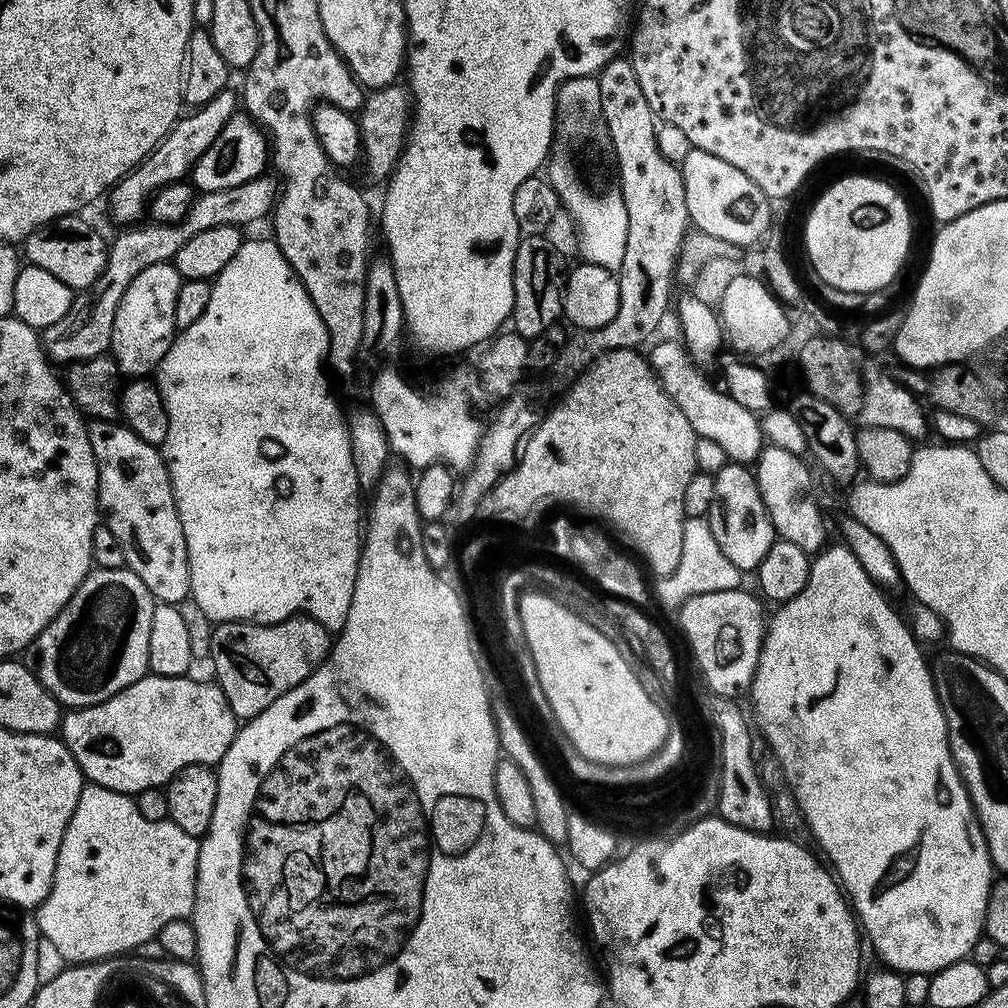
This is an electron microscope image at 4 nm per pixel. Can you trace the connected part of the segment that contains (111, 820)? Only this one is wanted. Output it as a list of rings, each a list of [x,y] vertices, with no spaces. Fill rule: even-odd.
[[[87,783],[82,794],[79,795],[78,806],[71,815],[67,824],[66,833],[63,834],[62,846],[59,847],[58,862],[55,863],[55,874],[52,879],[50,894],[36,910],[36,924],[39,926],[41,937],[56,950],[57,954],[68,964],[95,963],[124,952],[129,953],[134,947],[146,940],[157,937],[162,928],[168,928],[175,919],[189,919],[195,904],[197,862],[200,853],[200,843],[197,837],[186,834],[169,820],[150,822],[143,818],[138,810],[135,799],[125,792],[110,790],[108,787]]]

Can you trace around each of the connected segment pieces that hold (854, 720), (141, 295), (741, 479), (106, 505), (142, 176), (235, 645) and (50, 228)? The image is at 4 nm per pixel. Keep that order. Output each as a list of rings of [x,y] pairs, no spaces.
[[[838,542],[832,546],[825,547],[812,560],[812,573],[802,594],[783,601],[777,607],[780,609],[773,616],[771,613],[767,621],[760,646],[760,661],[757,662],[750,687],[752,712],[756,715],[754,724],[756,728],[760,727],[785,782],[792,787],[790,795],[796,802],[803,823],[808,823],[817,846],[828,855],[827,863],[844,896],[850,901],[851,910],[858,917],[859,927],[867,943],[869,940],[873,950],[880,955],[879,963],[901,974],[940,972],[946,966],[971,957],[972,947],[982,937],[986,902],[994,883],[988,843],[984,840],[984,832],[980,829],[968,791],[950,754],[946,714],[938,702],[929,661],[926,656],[924,660],[919,642],[912,637],[903,618],[892,609],[880,585],[870,579],[866,570],[862,570],[862,562],[858,562],[847,544]]]
[[[175,263],[155,264],[146,266],[130,286],[126,286],[126,294],[122,294],[122,302],[118,302],[118,314],[114,314],[114,334],[112,335],[111,355],[120,365],[121,373],[128,372],[132,378],[148,378],[157,371],[166,358],[166,354],[172,349],[172,342],[178,329],[174,322],[174,306],[178,303],[178,290],[181,286],[181,278]]]
[[[735,462],[725,464],[721,472],[715,473],[715,477],[718,512],[720,508],[720,521],[716,520],[714,524],[718,546],[722,548],[722,553],[726,554],[734,562],[734,566],[741,570],[747,570],[747,568],[755,570],[759,568],[762,558],[766,558],[766,550],[770,550],[770,546],[778,539],[768,505],[763,500],[757,477],[754,475],[751,467]]]
[[[93,419],[88,426],[90,434],[90,442],[94,450],[94,458],[98,466],[98,494],[100,495],[100,506],[103,515],[106,517],[106,523],[122,544],[125,550],[125,565],[134,574],[138,574],[138,578],[142,578],[142,582],[146,582],[146,590],[150,590],[152,599],[161,604],[183,605],[183,600],[189,599],[192,587],[190,586],[190,574],[188,573],[188,551],[186,550],[186,534],[182,530],[182,518],[178,514],[178,506],[174,498],[174,490],[172,489],[172,479],[168,473],[168,462],[165,453],[159,447],[142,439],[137,432],[129,427],[127,423],[117,422],[116,420],[98,420]]]
[[[226,90],[222,94],[214,94],[210,102],[197,107],[187,116],[181,115],[175,126],[169,130],[160,140],[160,145],[153,150],[140,165],[133,168],[127,176],[123,176],[111,189],[112,216],[120,223],[120,226],[136,226],[145,219],[146,209],[149,207],[153,194],[158,189],[168,184],[183,181],[192,171],[192,167],[210,150],[210,146],[222,134],[226,122],[230,122],[232,116],[238,112],[238,96],[232,90]]]
[[[303,614],[292,616],[277,624],[253,624],[246,620],[216,624],[213,627],[212,637],[208,640],[208,652],[212,655],[212,668],[216,671],[215,683],[226,694],[226,702],[230,710],[236,715],[237,721],[247,722],[253,720],[266,706],[278,702],[282,694],[294,690],[318,667],[323,660],[328,659],[328,653],[334,643],[329,629]]]
[[[80,214],[60,216],[49,224],[43,224],[41,228],[35,228],[22,242],[23,259],[31,267],[54,274],[54,278],[71,288],[73,293],[83,292],[94,286],[108,261],[109,241],[103,240],[82,217]]]

